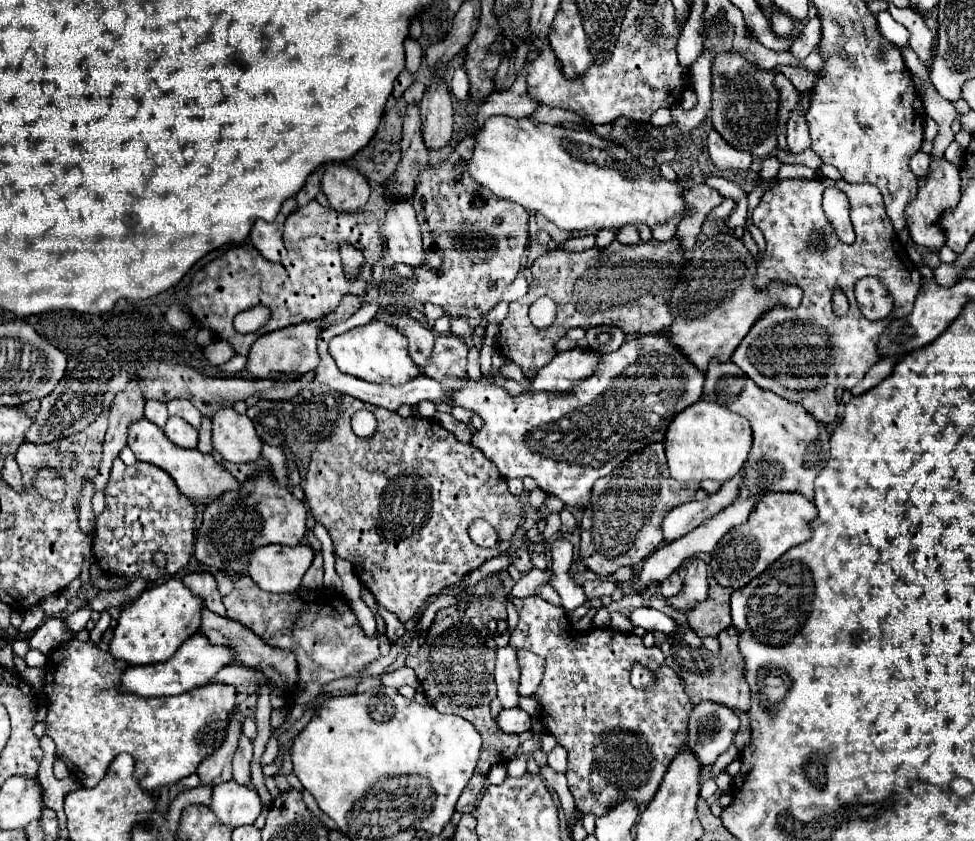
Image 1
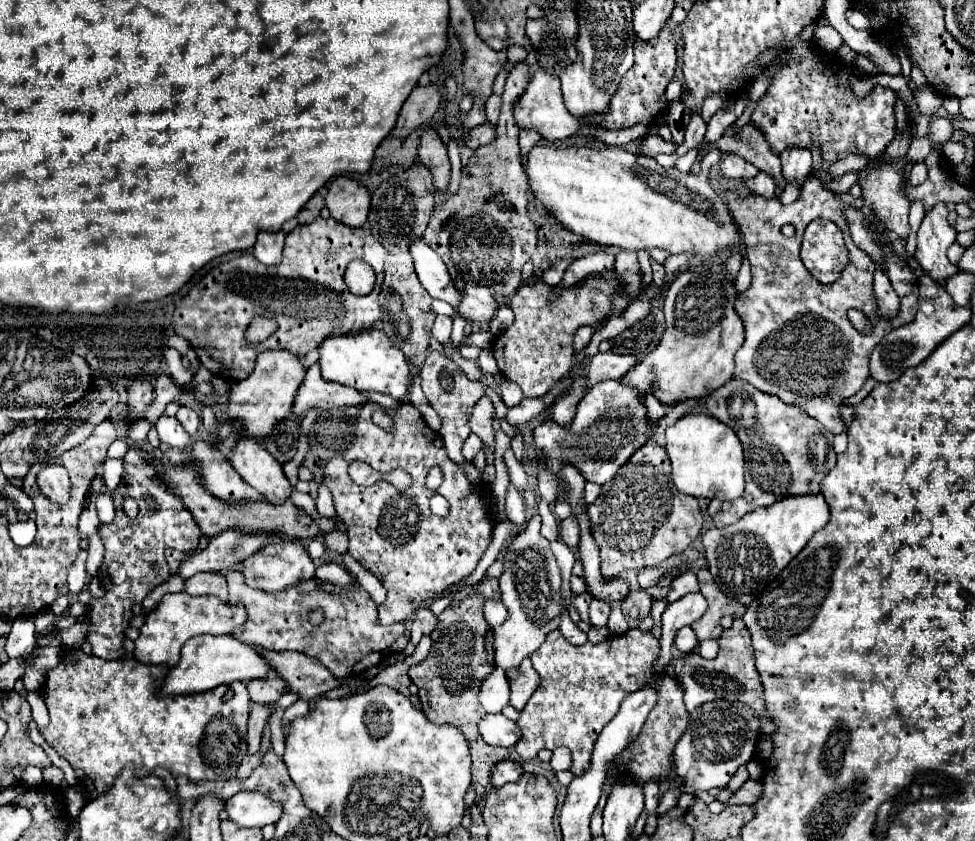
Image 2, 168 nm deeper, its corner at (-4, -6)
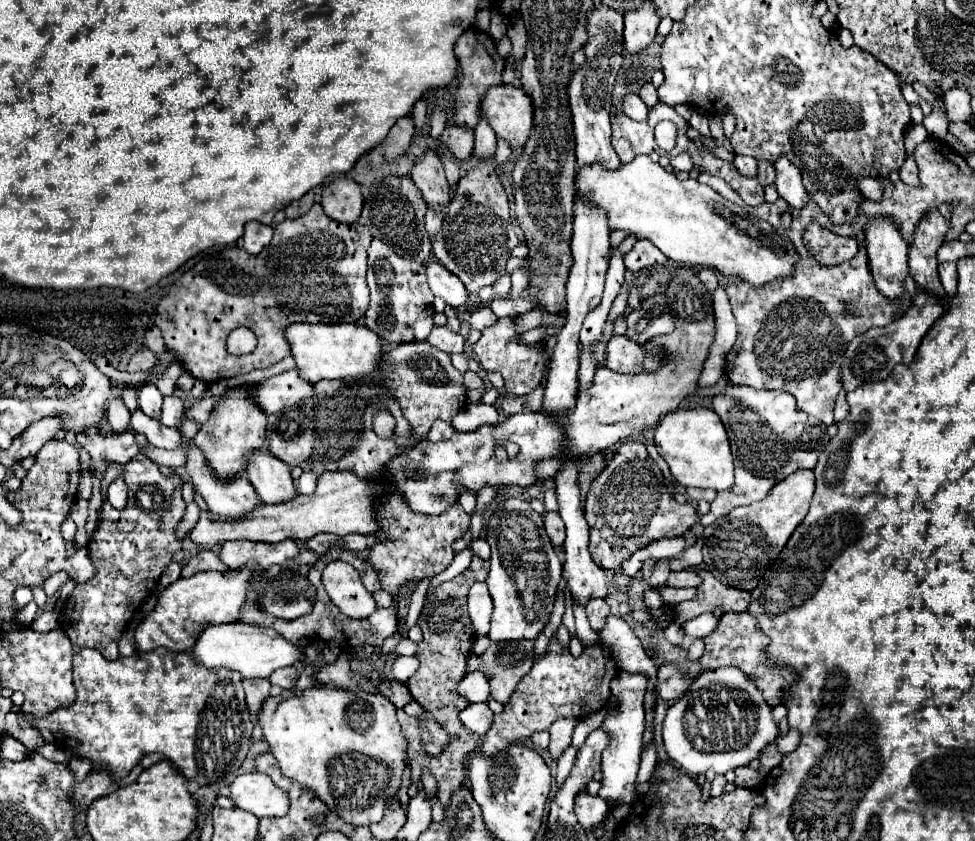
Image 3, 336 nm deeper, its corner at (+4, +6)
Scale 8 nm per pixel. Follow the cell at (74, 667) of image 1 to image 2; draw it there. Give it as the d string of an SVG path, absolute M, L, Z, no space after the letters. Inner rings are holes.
M81 648L71 650L71 656L73 658L61 660L61 664L55 666L47 676L45 702L51 722L41 730L41 734L47 744L71 764L89 798L105 794L127 762L135 764L137 776L147 776L157 766L163 766L173 776L185 776L191 782L229 780L237 774L237 766L247 754L245 732L251 706L243 682L225 684L211 692L201 692L199 696L157 698L155 690L159 686L159 676L149 676L149 670L167 670L167 666L155 668L137 662L135 658L109 662L93 654L85 654Z

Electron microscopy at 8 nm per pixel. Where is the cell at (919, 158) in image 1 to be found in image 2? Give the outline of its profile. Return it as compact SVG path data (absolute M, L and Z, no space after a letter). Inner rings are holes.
M917 162L911 170L911 176L909 176L909 184L911 186L919 186L927 180L927 166L923 162Z

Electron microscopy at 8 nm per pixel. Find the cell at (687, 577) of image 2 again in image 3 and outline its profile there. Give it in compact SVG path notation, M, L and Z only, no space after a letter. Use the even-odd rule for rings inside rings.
M681 570L681 572L671 572L669 578L667 578L667 584L673 586L673 588L697 588L703 580L699 580L697 572L695 570Z

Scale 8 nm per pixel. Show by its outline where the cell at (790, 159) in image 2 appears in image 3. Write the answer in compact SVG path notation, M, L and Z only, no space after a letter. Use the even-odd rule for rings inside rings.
M779 158L775 162L775 170L777 170L775 186L777 186L779 198L783 198L791 208L803 208L809 202L809 196L803 188L799 168L793 166L787 158Z

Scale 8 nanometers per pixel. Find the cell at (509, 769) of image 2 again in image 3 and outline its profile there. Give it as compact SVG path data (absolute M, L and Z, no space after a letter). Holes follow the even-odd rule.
M553 638L549 652L535 660L531 672L521 678L511 700L505 704L505 710L493 718L493 724L481 742L481 752L495 758L509 744L521 742L533 732L549 730L559 718L583 718L601 710L609 700L609 682L615 678L615 674L617 666L609 654L609 648L585 646L583 654L573 658L569 650L561 650L557 638Z

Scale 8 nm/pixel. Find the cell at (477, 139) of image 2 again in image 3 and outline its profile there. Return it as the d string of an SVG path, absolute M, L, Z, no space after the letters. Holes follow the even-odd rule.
M451 126L451 128L445 128L439 142L451 150L451 154L457 158L457 160L467 160L471 156L471 150L473 150L473 130L469 128L459 128L459 126Z

